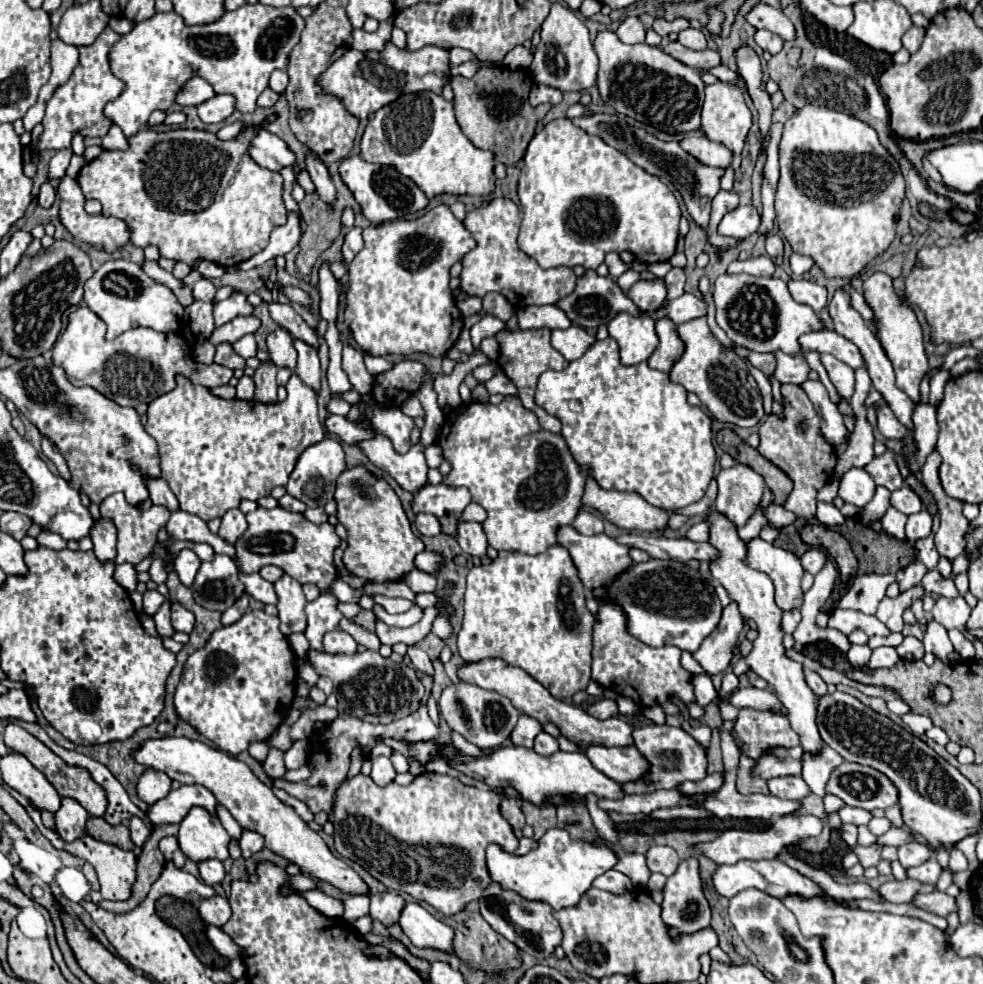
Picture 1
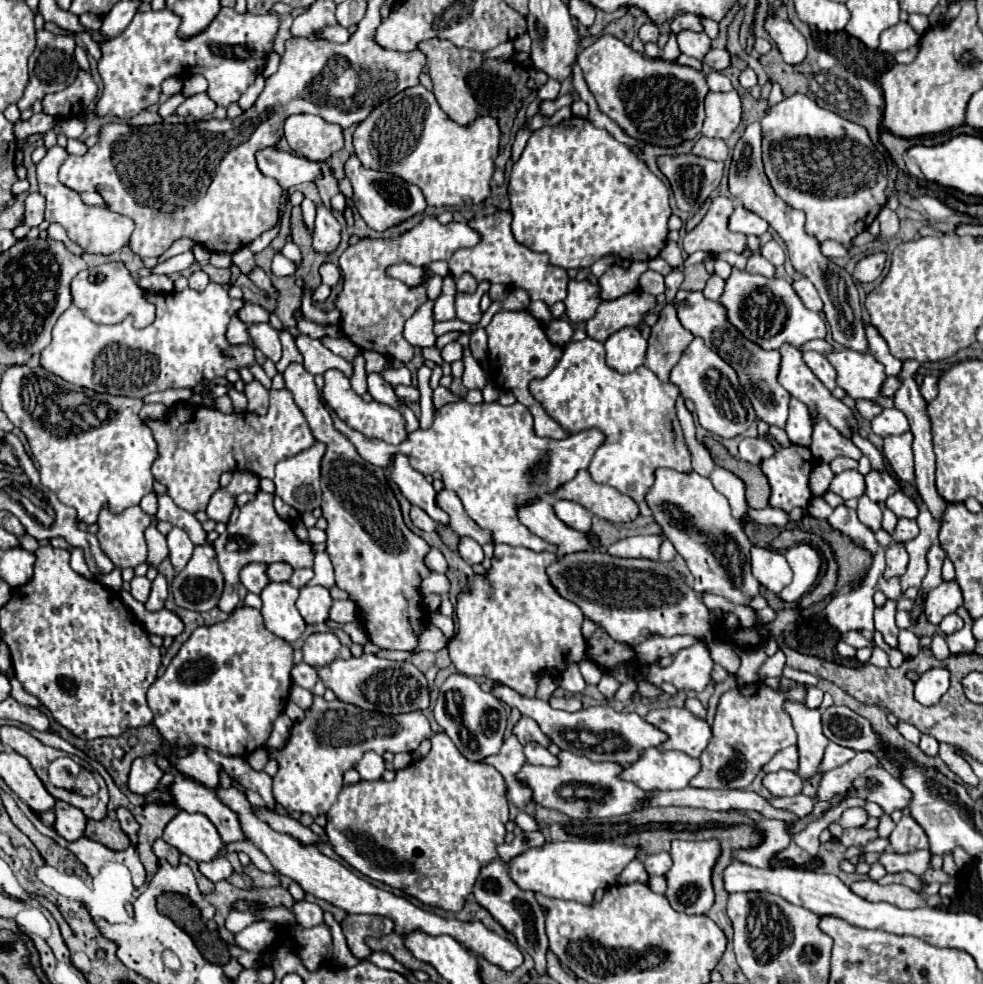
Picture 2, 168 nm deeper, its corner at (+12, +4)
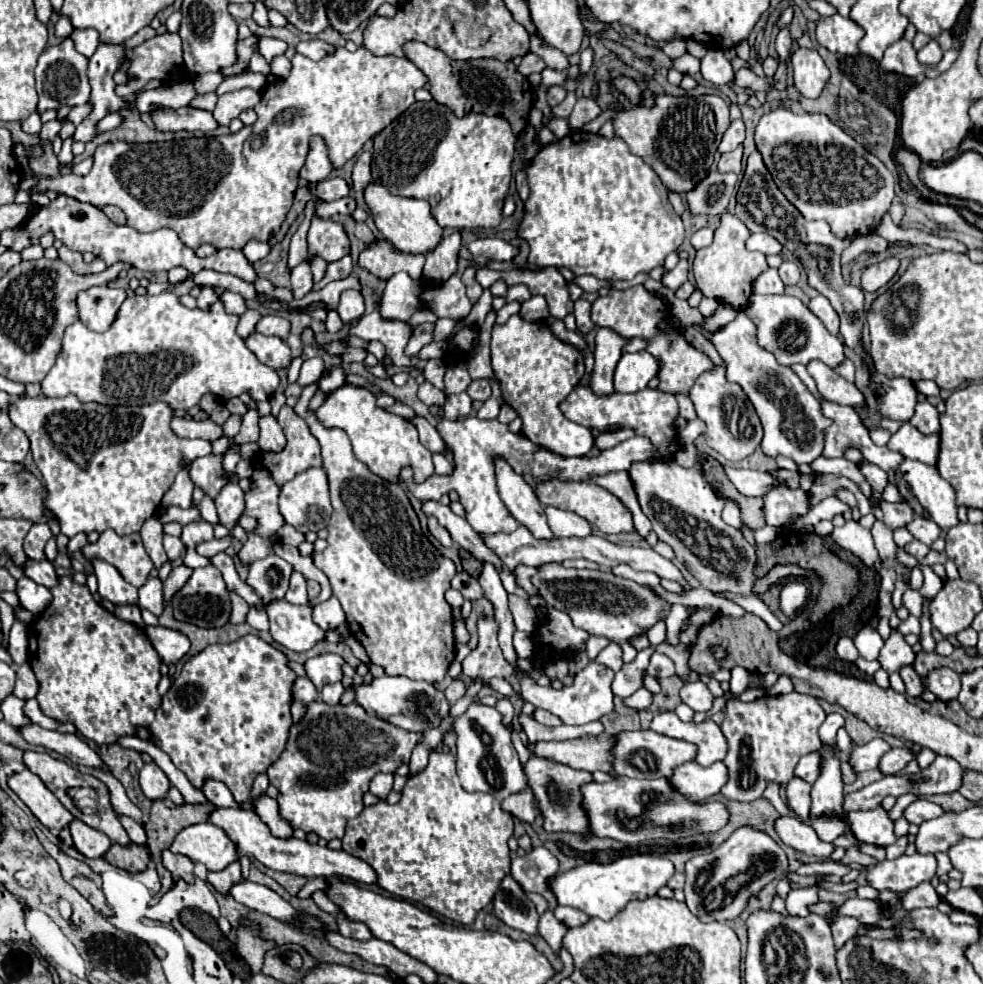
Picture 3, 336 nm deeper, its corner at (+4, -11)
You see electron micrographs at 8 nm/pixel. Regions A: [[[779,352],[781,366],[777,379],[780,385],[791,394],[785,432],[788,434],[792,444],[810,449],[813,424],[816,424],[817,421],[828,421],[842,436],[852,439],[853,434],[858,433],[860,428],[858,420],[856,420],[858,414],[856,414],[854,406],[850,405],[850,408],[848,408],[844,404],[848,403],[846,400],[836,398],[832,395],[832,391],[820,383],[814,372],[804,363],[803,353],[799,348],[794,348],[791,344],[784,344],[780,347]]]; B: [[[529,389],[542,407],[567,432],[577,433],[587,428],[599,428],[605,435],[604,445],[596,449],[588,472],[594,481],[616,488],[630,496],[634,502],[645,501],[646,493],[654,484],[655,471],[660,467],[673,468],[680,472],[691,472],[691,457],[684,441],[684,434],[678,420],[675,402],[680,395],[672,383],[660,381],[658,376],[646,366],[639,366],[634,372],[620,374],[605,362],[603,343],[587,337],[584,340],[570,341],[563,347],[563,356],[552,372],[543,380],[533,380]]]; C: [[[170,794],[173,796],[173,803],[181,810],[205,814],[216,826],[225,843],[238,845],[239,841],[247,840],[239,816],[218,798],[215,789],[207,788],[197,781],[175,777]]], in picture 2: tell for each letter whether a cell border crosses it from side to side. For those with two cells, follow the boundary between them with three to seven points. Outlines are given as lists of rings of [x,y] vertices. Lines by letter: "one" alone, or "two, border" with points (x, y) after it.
A: two, border (791, 397), (796, 397), (807, 408), (809, 419), (813, 423)
B: one
C: one

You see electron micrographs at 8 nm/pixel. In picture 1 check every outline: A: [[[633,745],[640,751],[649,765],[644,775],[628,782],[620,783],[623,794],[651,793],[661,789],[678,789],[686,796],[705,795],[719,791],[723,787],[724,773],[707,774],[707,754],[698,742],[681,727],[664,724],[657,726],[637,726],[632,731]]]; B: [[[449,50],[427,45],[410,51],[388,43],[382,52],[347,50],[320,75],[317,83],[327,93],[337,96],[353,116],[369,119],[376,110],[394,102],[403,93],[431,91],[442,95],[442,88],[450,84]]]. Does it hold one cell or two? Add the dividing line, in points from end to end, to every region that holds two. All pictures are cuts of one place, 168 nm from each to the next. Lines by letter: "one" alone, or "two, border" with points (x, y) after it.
A: two, border (707, 775), (696, 781), (686, 780), (678, 788)
B: one

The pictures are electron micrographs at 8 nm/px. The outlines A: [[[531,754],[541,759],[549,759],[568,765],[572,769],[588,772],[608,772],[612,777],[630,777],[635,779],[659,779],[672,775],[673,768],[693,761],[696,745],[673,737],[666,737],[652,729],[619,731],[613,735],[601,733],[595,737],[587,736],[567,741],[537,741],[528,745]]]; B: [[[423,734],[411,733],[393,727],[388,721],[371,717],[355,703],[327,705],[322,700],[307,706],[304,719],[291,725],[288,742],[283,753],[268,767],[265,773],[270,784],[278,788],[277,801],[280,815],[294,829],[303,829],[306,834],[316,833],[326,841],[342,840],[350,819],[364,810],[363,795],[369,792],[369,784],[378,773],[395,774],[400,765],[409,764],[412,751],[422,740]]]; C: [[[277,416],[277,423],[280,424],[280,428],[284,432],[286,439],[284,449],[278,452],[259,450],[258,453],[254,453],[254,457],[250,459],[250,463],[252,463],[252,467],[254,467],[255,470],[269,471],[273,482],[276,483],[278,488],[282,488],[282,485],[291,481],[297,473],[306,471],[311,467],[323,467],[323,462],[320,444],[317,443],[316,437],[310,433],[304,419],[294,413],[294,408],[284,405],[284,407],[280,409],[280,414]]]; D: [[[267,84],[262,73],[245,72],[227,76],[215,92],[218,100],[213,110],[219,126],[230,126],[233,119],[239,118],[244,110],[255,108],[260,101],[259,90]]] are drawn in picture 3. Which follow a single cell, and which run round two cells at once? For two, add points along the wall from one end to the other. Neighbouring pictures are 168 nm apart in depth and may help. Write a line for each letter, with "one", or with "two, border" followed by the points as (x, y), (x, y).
A: two, border (615, 736), (611, 745), (610, 767), (608, 771)
B: one
C: one
D: two, border (258, 90), (251, 87), (242, 87), (235, 91), (224, 92), (218, 97)

